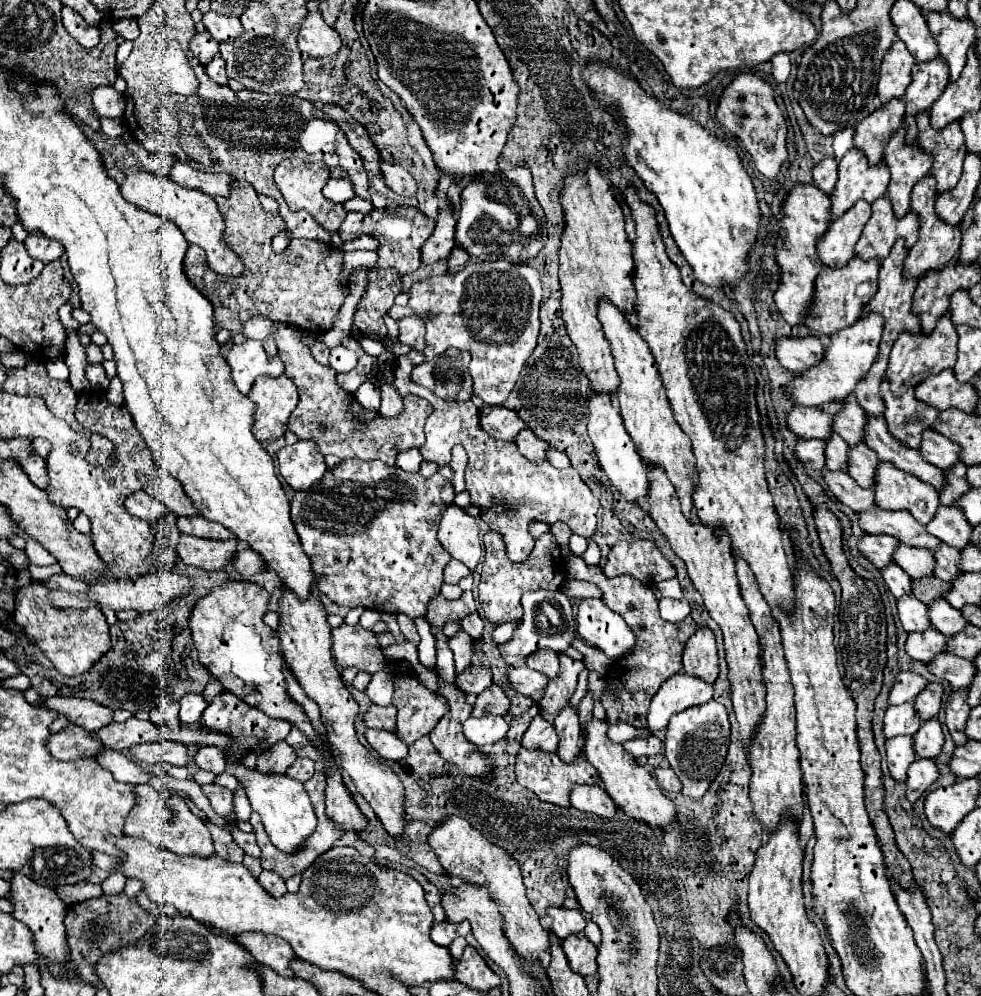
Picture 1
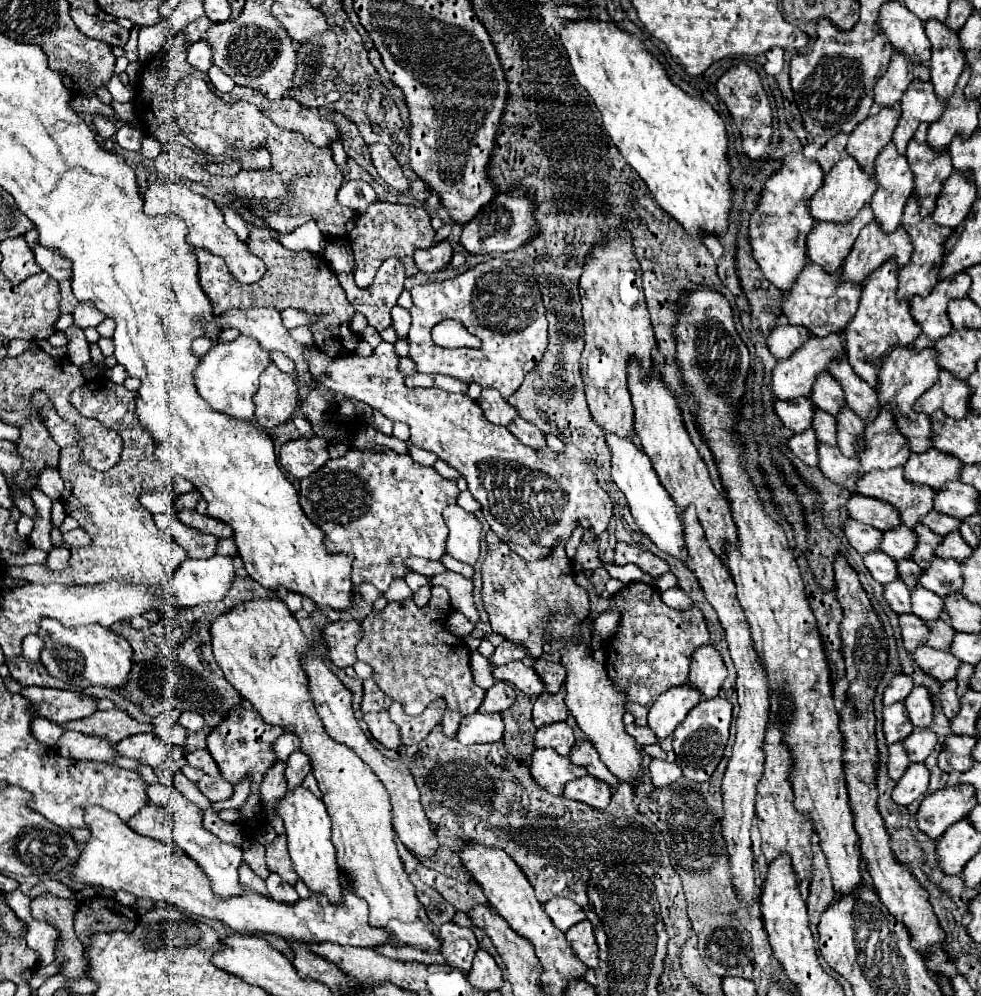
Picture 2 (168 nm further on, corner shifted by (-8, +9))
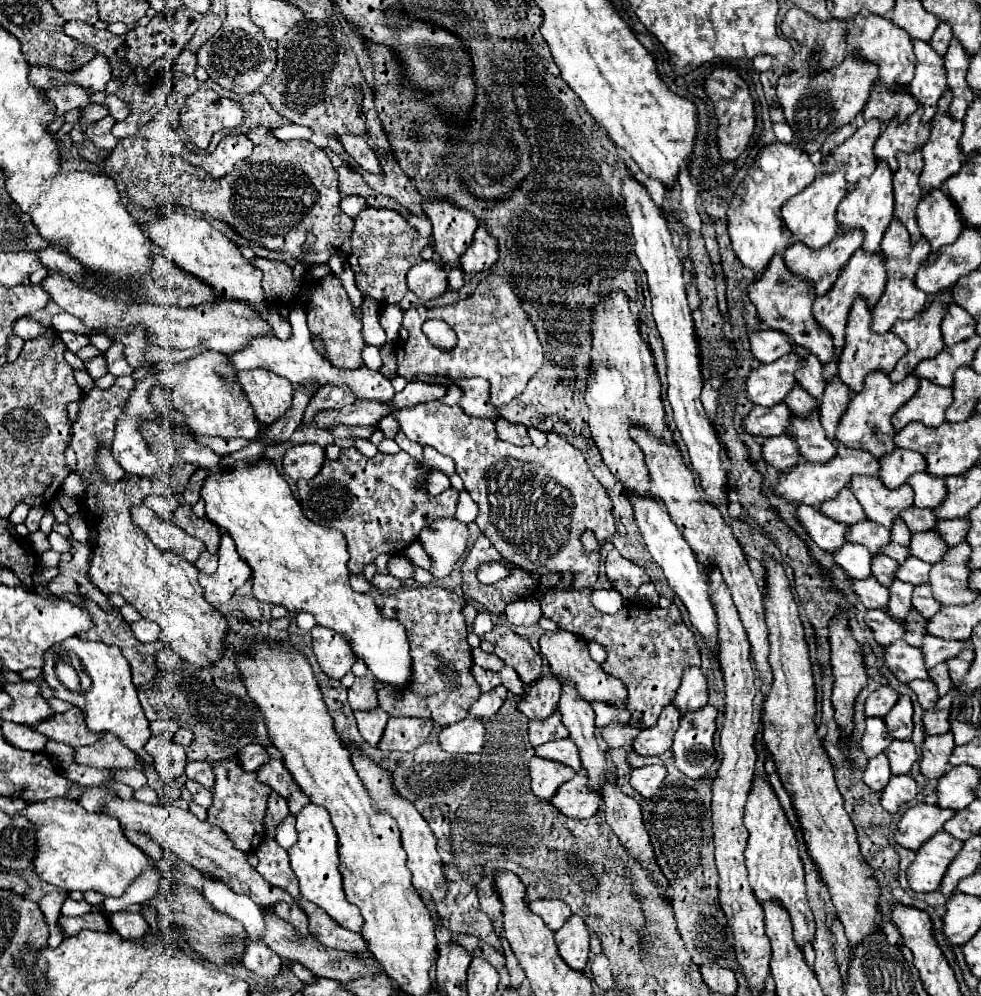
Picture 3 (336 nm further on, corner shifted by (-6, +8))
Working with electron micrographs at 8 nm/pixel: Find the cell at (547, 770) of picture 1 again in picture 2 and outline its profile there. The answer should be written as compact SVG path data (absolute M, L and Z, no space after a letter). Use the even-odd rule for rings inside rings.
M538 748L534 752L532 764L530 764L532 778L550 794L560 796L564 792L566 782L586 776L586 768L576 766L570 762L570 758L560 756L552 748Z

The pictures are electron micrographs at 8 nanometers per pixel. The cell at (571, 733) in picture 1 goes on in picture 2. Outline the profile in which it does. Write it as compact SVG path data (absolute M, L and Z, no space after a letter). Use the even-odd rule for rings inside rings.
M582 742L580 746L574 748L574 752L570 754L570 760L578 766L584 766L588 770L590 776L602 780L604 784L608 784L610 788L614 788L618 784L618 778L604 766L604 762L600 760L596 748L590 742Z

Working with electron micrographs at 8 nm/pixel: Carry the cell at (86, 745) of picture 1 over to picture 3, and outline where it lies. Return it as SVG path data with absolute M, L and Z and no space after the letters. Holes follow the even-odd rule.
M4 721L2 731L4 731L6 741L10 741L12 745L16 745L20 749L28 749L28 751L42 751L48 741L36 729L28 727L28 725L16 725L12 721Z

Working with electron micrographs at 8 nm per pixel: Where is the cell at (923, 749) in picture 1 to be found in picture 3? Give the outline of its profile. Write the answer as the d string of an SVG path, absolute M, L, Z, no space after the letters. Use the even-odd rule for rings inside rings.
M910 739L908 741L892 741L890 747L886 749L886 755L890 759L890 769L894 775L910 773L912 765L918 761L916 745Z

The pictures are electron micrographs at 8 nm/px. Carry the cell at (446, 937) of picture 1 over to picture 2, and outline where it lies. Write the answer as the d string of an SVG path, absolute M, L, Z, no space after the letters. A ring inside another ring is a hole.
M446 922L440 926L438 936L442 940L440 954L444 956L446 964L462 972L470 972L472 958L478 950L474 932L470 928L460 928L454 922Z

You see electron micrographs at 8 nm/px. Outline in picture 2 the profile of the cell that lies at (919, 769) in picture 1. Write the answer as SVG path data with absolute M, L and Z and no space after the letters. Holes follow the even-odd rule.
M910 764L904 776L896 782L892 790L892 800L900 806L908 806L914 800L920 800L928 790L930 772L924 764Z

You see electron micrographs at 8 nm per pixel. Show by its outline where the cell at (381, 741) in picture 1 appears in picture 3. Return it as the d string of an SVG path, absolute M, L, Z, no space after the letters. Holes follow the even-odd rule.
M378 707L378 709L372 709L372 711L356 711L354 717L356 717L356 723L358 723L362 737L372 747L376 747L380 743L380 737L384 735L384 725L388 723L390 715Z

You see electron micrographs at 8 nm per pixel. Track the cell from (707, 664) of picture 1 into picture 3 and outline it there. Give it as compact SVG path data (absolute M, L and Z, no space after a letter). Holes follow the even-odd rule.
M688 667L682 677L682 685L672 701L682 713L696 711L708 703L708 681L700 667Z

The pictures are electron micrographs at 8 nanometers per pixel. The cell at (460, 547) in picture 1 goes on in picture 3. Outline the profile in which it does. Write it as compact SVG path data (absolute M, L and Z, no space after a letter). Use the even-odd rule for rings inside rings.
M444 517L432 521L418 537L424 551L432 557L432 575L444 579L452 573L458 559L464 555L468 545L468 525L456 517Z

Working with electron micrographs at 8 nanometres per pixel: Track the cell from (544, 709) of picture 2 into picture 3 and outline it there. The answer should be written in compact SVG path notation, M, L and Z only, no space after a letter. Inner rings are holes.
M554 711L554 713L552 713L550 717L546 717L544 721L530 721L528 735L530 735L532 747L538 747L538 745L542 745L542 743L568 737L568 729L564 729L564 723L560 721L560 715Z

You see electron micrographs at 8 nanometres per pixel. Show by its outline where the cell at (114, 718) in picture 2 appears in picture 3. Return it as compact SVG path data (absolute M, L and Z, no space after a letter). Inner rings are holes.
M70 709L66 713L58 713L58 715L42 721L40 725L34 725L32 729L40 731L42 735L46 735L52 741L66 743L74 749L92 745L100 737L104 737L104 733L92 733L92 731L88 731L88 727L84 727L84 713L80 709Z

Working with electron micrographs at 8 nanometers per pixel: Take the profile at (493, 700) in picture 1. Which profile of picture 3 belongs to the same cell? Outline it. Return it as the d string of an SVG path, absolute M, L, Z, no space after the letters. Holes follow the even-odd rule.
M500 685L488 693L482 693L480 699L470 707L468 715L470 717L478 717L478 719L486 719L486 717L492 717L498 713L500 705L504 703L504 697L506 697L506 689Z

